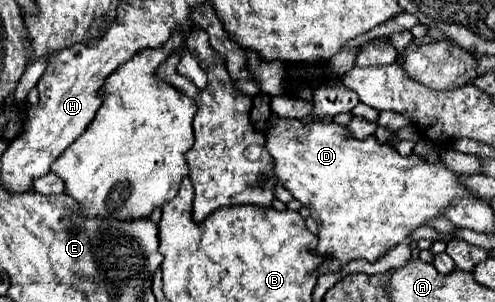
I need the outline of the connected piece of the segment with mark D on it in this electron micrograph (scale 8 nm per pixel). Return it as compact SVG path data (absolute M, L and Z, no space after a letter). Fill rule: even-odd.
M273 116L275 120L271 122L273 128L269 128L269 134L267 134L267 152L273 156L273 162L275 162L275 176L277 176L277 182L281 186L285 186L295 200L299 200L303 206L309 208L311 212L311 218L317 222L317 238L319 238L319 244L317 244L317 254L325 256L325 262L321 264L319 268L319 274L327 274L327 272L339 272L341 266L345 266L347 262L355 260L355 258L365 258L369 262L375 262L379 260L381 256L385 256L393 246L397 246L399 242L403 242L405 238L409 238L413 234L413 230L425 226L429 220L433 218L439 218L443 216L443 210L447 206L451 206L455 200L461 200L461 198L477 198L463 182L461 178L465 174L457 174L453 170L449 170L443 162L429 162L425 158L419 158L417 154L409 154L409 156L401 156L393 146L389 144L381 144L375 136L369 136L369 138L363 138L363 140L355 140L355 138L349 138L343 130L343 126L339 124L333 124L333 122L309 122L309 124L301 124L299 120L287 120L287 118L279 118L279 116Z

